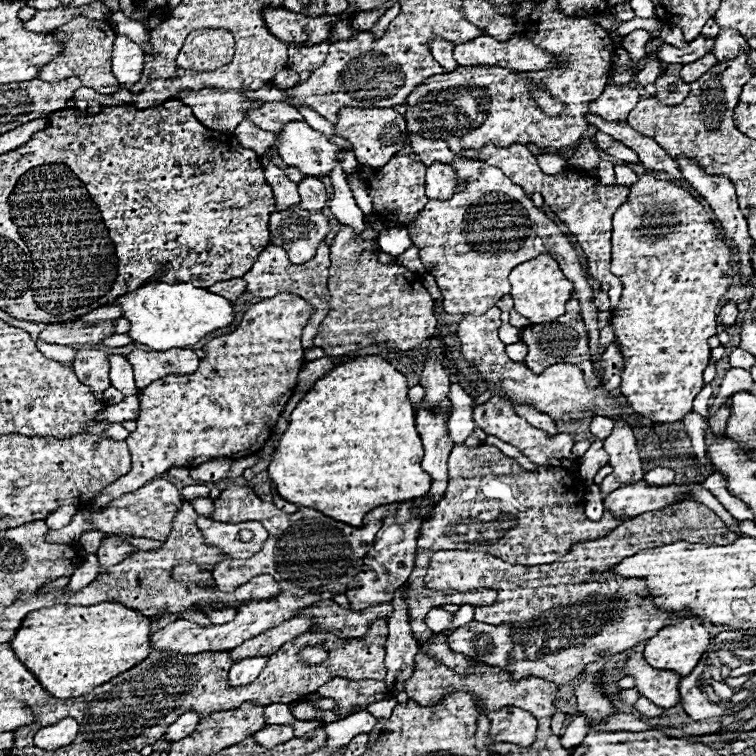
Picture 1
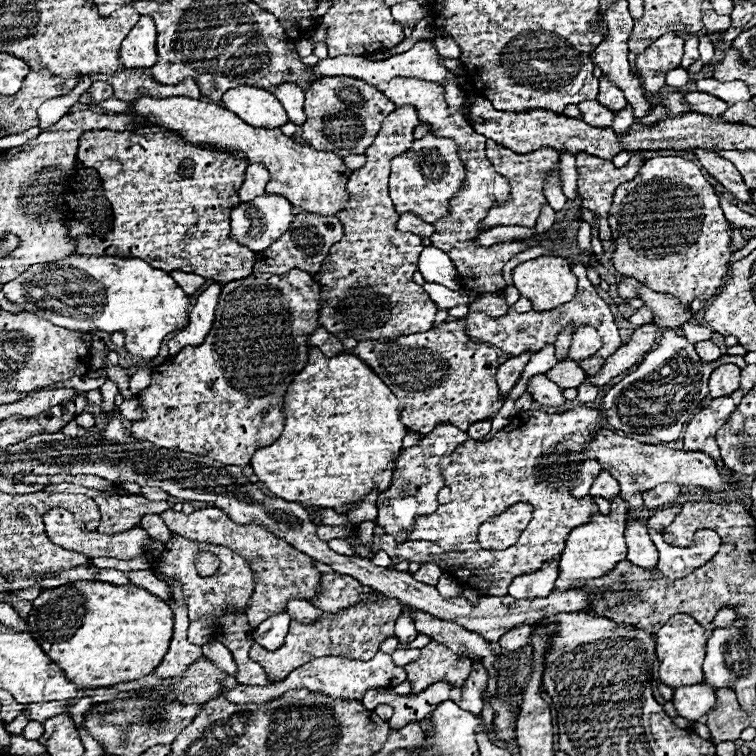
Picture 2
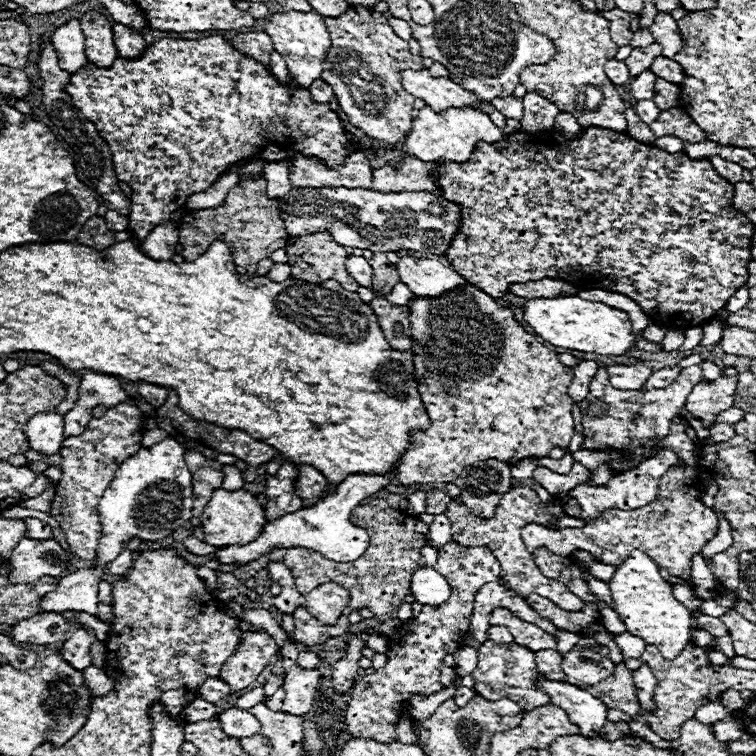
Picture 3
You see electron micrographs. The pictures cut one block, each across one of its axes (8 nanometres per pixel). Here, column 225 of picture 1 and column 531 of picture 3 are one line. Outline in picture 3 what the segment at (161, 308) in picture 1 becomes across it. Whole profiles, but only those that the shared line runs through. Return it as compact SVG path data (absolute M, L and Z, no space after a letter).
M578 296L564 298L530 298L524 304L524 320L552 346L562 346L578 352L594 352L602 356L620 356L632 350L636 336L630 330L626 312L610 308L602 302L582 300Z

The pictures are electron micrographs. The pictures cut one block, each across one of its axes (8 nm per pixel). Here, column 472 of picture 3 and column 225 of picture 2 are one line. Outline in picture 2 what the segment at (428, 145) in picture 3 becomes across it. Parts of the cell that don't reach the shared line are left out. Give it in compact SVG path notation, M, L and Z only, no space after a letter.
M142 96L140 102L132 102L136 116L146 116L150 124L166 126L180 136L184 136L192 144L212 144L228 154L244 154L250 162L262 162L270 172L270 182L266 184L266 192L276 192L280 196L288 196L290 204L320 216L334 216L344 208L348 194L346 182L352 174L340 156L334 152L320 152L310 146L294 142L290 136L280 130L252 128L244 124L234 112L220 108L210 102L192 100L184 96L172 96L164 100L156 100L150 96Z

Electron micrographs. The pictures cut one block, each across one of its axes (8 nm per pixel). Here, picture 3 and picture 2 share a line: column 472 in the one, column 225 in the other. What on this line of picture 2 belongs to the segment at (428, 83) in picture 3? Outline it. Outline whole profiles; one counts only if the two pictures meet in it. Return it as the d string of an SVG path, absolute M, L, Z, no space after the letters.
M256 86L230 88L224 98L224 106L254 128L282 128L288 124L288 116L278 98Z

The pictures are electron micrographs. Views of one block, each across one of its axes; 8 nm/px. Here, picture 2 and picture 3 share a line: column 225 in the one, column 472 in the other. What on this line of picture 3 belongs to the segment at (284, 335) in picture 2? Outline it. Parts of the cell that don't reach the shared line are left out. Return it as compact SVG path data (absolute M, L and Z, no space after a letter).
M472 284L434 300L416 296L408 308L418 392L426 406L430 428L414 430L410 434L410 446L398 466L400 484L454 482L464 466L470 466L476 460L496 458L514 466L524 458L548 456L552 448L568 448L574 432L574 400L568 396L568 386L574 378L572 368L564 366L556 352L548 350L536 336L528 334L508 308L498 306L492 296Z

